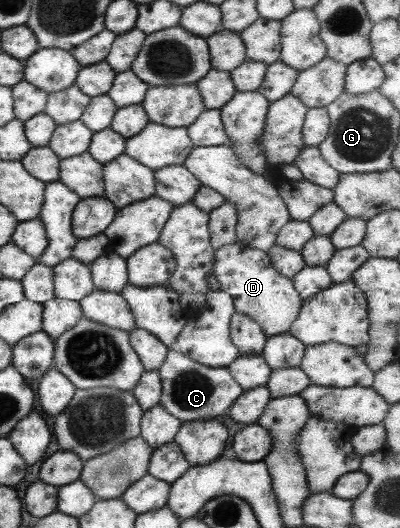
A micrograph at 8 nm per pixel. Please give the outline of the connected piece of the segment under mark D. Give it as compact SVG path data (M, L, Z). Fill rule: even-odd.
M238 242L226 244L214 251L212 266L211 274L218 282L219 290L232 298L236 312L258 323L266 338L288 332L303 301L294 291L292 281L274 270L266 251Z

